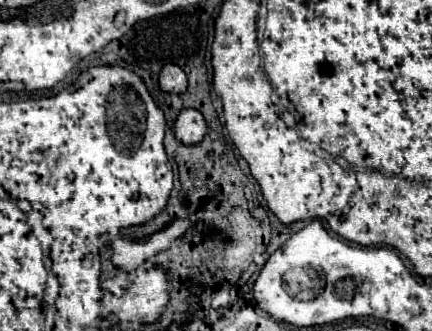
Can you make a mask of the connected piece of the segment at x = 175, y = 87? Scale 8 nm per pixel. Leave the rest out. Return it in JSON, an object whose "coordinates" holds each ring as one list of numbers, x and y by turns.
{"coordinates":[[164,65,160,73,160,87,168,93,184,93,186,91,186,73,178,65]]}

